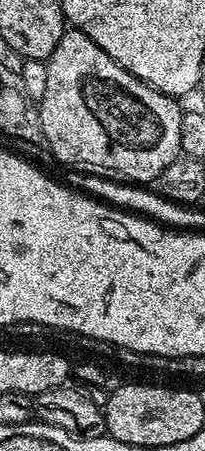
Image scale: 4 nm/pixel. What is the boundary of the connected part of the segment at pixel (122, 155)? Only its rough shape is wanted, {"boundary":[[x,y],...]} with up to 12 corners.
{"boundary":[[64,31],[37,102],[59,166],[147,186],[176,97]]}

